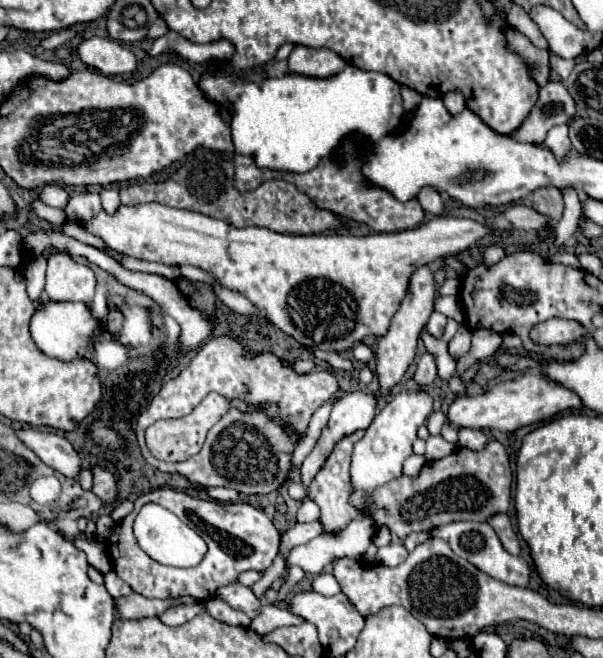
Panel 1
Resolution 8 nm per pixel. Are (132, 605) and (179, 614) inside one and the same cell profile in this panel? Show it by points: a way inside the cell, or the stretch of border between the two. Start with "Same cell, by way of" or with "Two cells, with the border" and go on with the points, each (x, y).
Two cells, with the border (159, 617), (165, 610), (168, 610), (168, 607), (180, 603), (197, 602)

